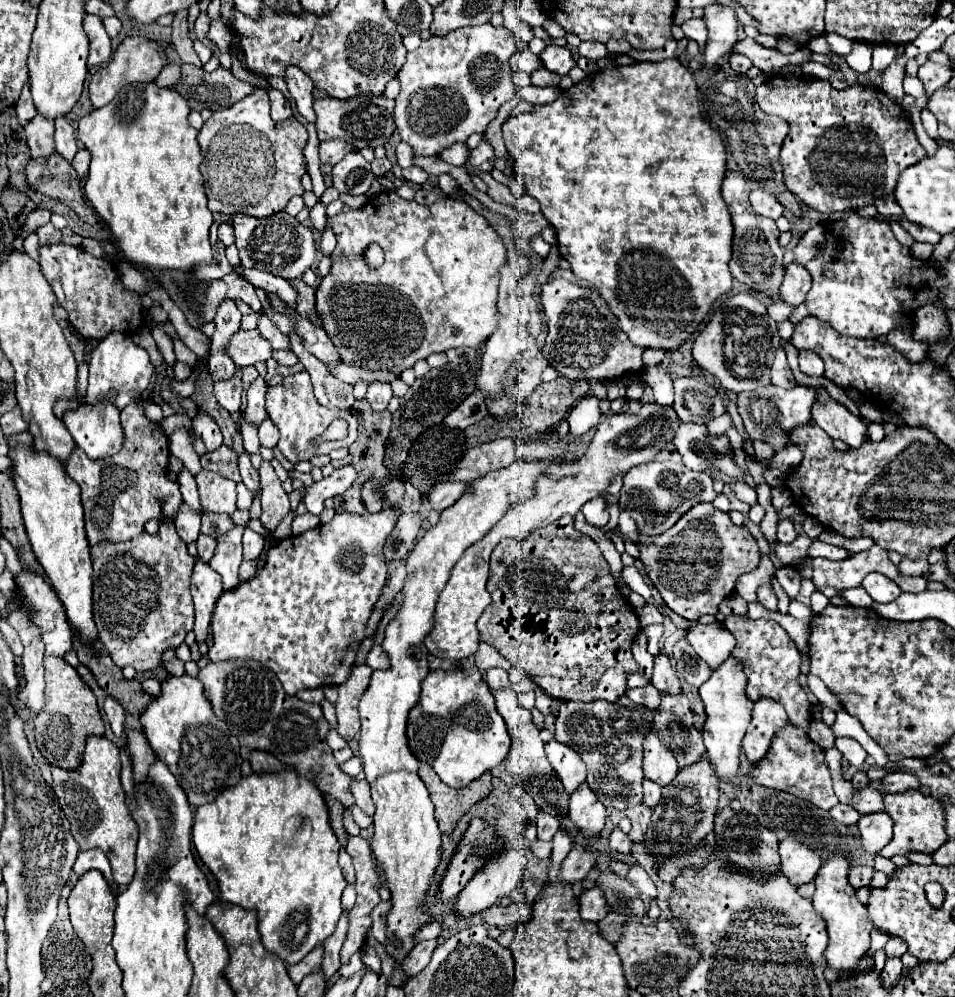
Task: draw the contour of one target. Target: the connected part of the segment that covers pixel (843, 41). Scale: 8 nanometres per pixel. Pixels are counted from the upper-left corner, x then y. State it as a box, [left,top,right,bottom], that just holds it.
[824,33,852,55]

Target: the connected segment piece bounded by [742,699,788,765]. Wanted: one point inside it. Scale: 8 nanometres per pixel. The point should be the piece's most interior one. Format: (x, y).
(768, 717)

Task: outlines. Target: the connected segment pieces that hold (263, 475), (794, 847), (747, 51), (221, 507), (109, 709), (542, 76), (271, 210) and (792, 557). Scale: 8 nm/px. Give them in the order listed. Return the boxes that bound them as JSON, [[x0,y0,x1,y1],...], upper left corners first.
[[260,461,290,531],[778,839,822,887],[734,37,810,75],[196,471,236,513],[104,697,126,737],[530,67,560,87],[198,89,308,217],[772,535,812,567]]

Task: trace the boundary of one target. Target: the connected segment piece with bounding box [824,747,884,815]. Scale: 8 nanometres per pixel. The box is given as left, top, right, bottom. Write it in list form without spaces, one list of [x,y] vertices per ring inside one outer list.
[[[836,747],[826,749],[824,753],[826,753],[826,763],[828,763],[828,767],[830,767],[830,773],[832,773],[834,793],[836,793],[836,797],[840,799],[840,803],[854,807],[860,815],[870,815],[870,813],[880,813],[880,811],[884,811],[882,793],[880,793],[878,789],[872,789],[872,787],[856,789],[856,787],[850,785],[850,781],[844,777],[842,765],[840,765],[842,753],[840,753]]]

